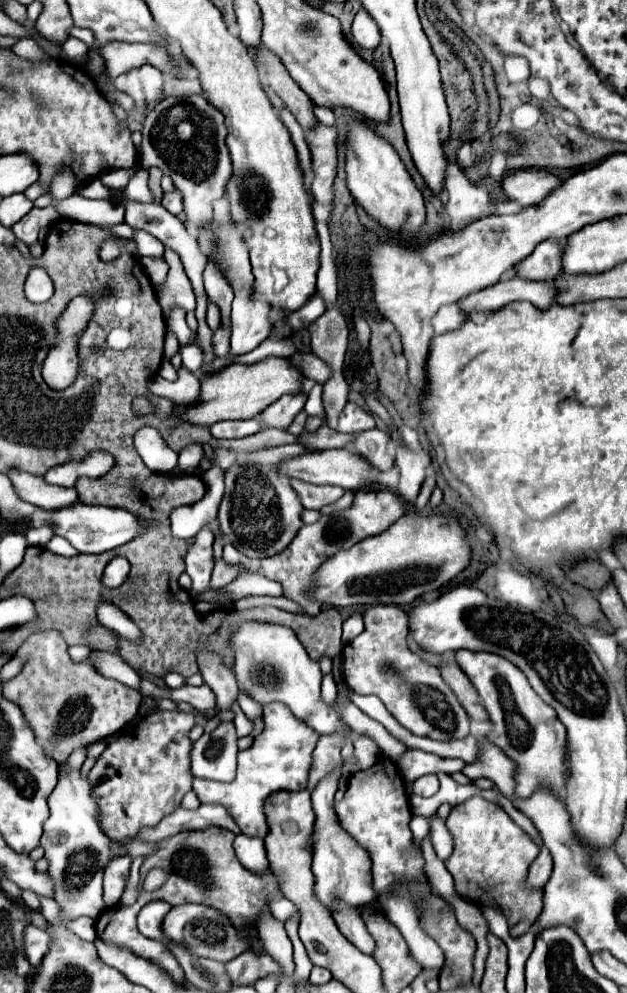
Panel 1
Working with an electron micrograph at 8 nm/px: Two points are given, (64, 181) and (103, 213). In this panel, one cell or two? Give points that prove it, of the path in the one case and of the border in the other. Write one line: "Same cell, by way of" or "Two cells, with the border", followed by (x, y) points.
Two cells, with the border (50, 193), (51, 195), (53, 195), (53, 199), (55, 199), (58, 202), (63, 199), (67, 199), (68, 197), (73, 195), (74, 192), (76, 192)

